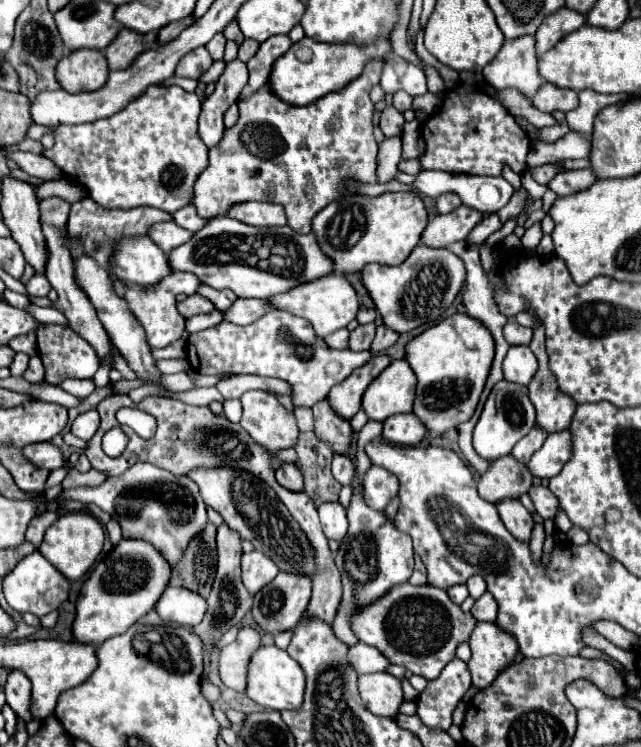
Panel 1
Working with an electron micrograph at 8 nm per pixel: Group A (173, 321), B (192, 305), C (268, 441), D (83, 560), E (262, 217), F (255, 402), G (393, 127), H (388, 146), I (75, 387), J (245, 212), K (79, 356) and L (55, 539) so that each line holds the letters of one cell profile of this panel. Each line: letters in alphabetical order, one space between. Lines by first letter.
A
B
C F
D L
E J
G
H
I
K

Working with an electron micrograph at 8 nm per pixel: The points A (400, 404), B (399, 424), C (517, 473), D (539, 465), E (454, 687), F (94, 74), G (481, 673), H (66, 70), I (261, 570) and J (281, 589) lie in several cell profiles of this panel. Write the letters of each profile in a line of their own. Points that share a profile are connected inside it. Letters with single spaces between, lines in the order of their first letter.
A
B
C
D
E
F H
G
I
J

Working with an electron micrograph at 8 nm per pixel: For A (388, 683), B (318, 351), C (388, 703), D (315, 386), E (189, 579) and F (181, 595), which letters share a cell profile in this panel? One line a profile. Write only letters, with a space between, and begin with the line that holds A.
A C
B D
E
F

